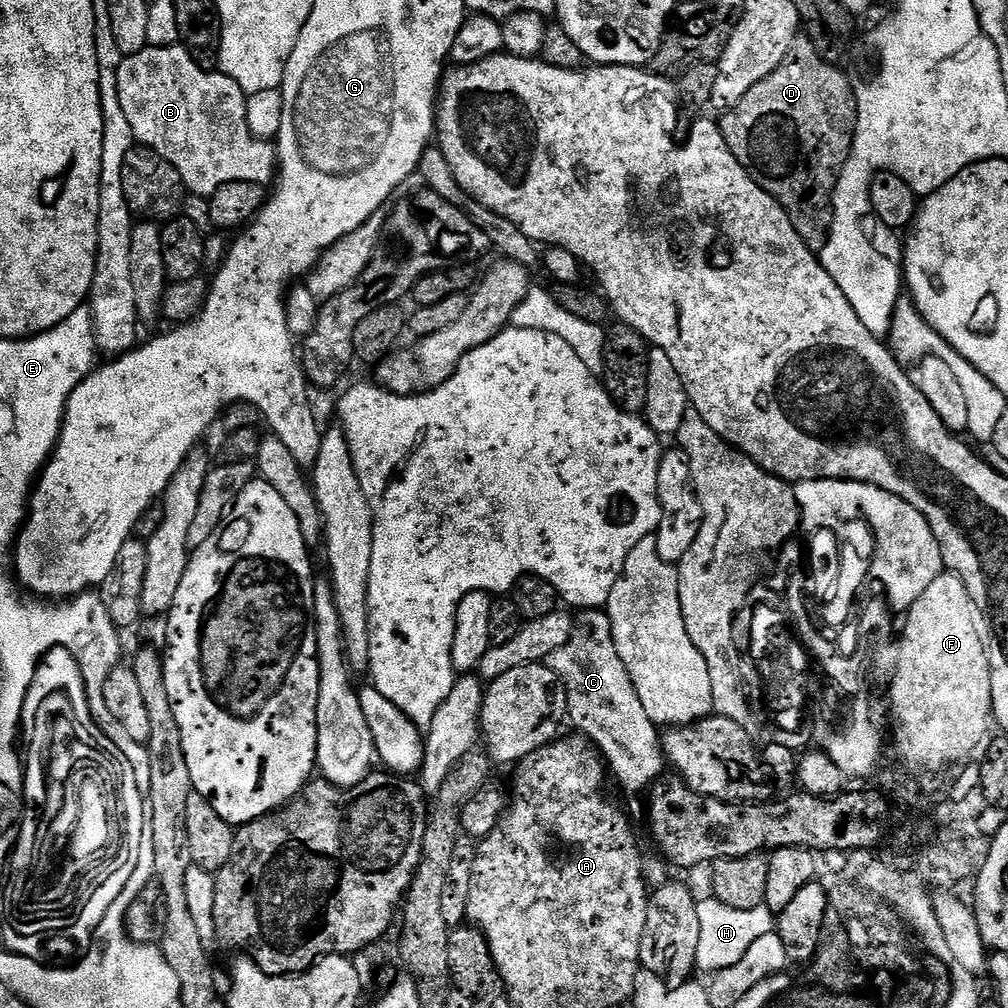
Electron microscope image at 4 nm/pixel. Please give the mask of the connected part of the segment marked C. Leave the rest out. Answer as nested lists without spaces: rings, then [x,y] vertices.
[[[589,608],[572,621],[572,637],[566,646],[558,646],[546,661],[558,674],[568,695],[567,719],[577,733],[588,737],[600,749],[607,767],[628,788],[655,785],[666,769],[662,736],[658,726],[642,710],[642,698],[634,690],[634,682],[618,658],[607,611]]]

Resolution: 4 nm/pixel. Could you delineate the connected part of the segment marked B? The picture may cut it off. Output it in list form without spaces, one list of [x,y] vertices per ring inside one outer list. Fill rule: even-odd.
[[[173,42],[169,48],[149,46],[133,56],[123,57],[118,70],[118,98],[122,102],[122,114],[134,130],[136,144],[152,148],[182,178],[185,189],[193,196],[211,198],[218,189],[230,182],[254,182],[271,185],[278,175],[276,145],[259,140],[246,122],[248,96],[234,82],[234,78],[219,70],[203,68],[187,48]]]

